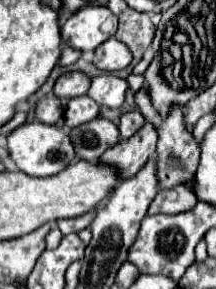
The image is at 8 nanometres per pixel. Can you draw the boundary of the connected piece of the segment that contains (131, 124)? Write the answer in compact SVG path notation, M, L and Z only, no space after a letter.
M131 110L131 112L123 114L123 116L121 116L121 122L119 122L121 138L131 138L133 134L137 134L137 132L141 130L143 124L145 124L145 118L141 116L141 112Z

